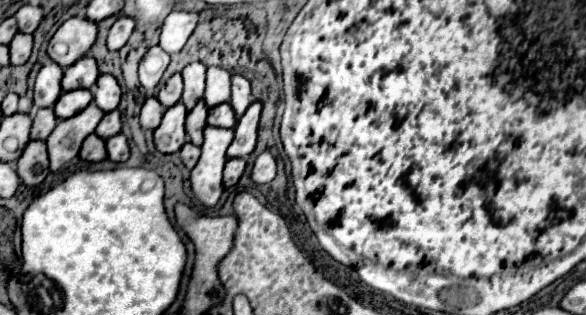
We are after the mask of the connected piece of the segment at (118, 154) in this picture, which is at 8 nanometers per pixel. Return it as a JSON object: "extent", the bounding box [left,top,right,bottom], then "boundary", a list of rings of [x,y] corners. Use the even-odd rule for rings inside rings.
{"extent":[106,134,130,162],"boundary":[[[124,134],[114,136],[112,140],[106,140],[106,148],[108,148],[108,158],[112,162],[124,162],[130,158],[130,148],[128,148],[128,140],[124,142]]]}

